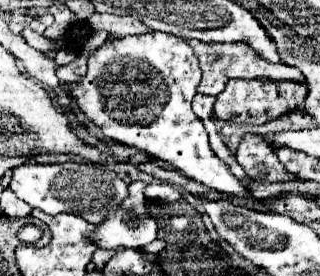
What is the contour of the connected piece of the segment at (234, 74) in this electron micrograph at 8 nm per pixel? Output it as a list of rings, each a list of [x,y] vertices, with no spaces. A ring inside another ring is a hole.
[[[186,39],[188,45],[194,49],[196,57],[200,59],[202,69],[202,81],[198,85],[198,93],[204,95],[218,95],[224,91],[224,85],[228,79],[272,79],[272,81],[304,81],[304,75],[300,69],[290,67],[286,63],[270,63],[264,61],[252,47],[246,43],[204,43],[196,39]]]

